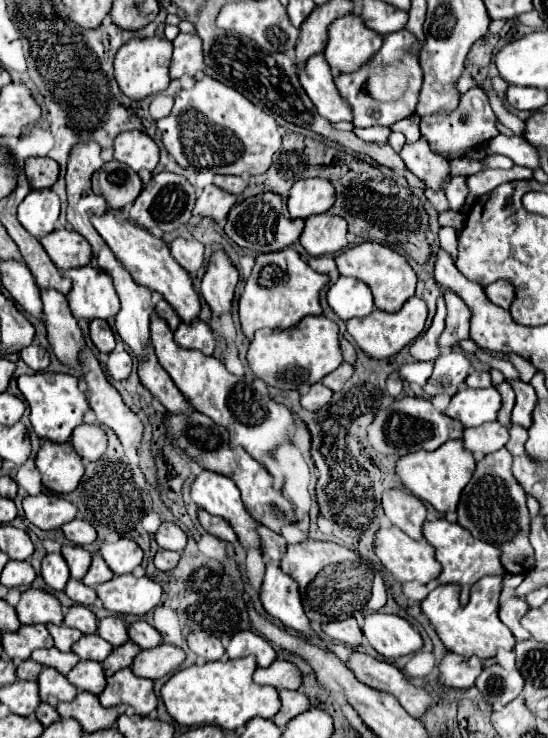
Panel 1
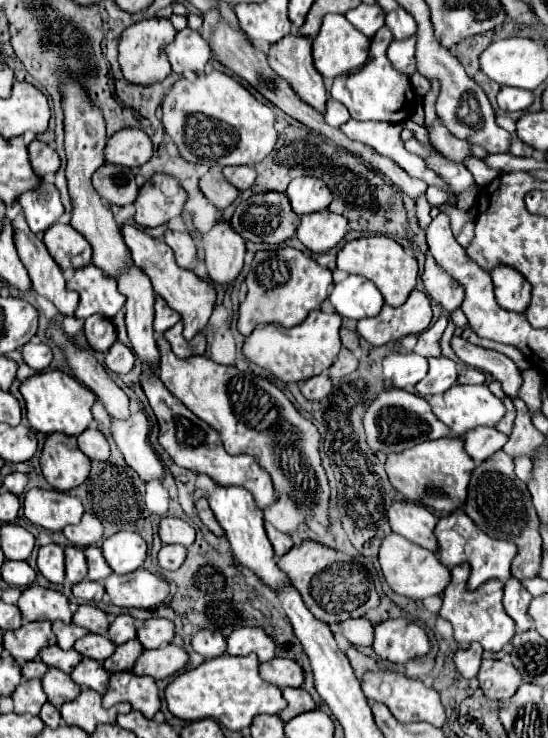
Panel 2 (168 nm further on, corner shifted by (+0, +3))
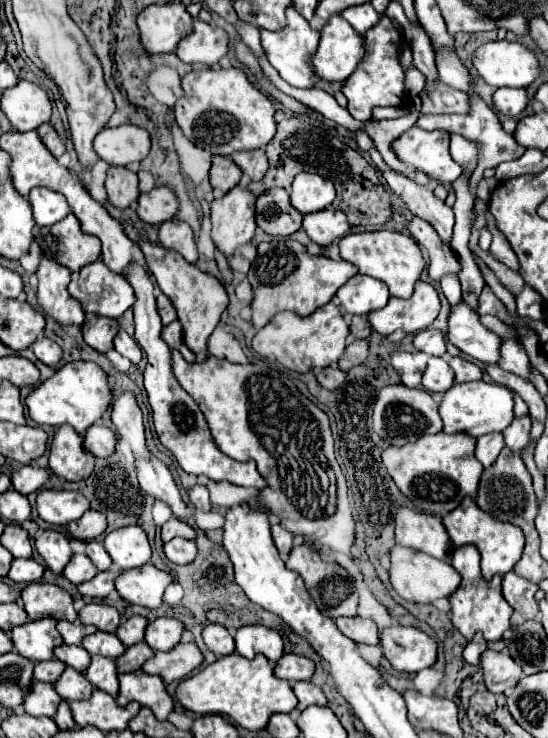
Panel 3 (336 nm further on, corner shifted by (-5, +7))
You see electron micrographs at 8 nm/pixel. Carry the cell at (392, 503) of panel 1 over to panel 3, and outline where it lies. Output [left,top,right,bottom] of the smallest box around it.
[395,507,451,559]

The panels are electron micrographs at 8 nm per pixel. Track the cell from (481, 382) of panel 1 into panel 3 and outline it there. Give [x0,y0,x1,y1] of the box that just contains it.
[449,357,483,383]

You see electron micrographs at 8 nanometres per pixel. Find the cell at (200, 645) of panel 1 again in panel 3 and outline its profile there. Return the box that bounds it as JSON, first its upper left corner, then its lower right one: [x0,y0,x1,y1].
[203,625,235,657]

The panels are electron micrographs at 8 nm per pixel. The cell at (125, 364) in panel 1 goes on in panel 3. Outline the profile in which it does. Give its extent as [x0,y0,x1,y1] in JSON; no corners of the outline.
[115,329,141,363]

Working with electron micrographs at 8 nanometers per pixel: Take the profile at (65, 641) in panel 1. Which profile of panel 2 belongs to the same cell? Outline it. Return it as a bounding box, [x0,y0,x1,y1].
[52,621,88,649]

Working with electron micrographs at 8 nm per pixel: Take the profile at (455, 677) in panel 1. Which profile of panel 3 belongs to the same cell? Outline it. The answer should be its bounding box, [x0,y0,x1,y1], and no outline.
[463,633,487,665]

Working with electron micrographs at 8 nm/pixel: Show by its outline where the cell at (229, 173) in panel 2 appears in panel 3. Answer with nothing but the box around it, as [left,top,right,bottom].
[231,149,267,181]

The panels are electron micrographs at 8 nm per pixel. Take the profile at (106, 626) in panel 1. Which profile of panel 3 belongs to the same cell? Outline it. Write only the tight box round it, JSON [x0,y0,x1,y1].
[117,615,147,647]

